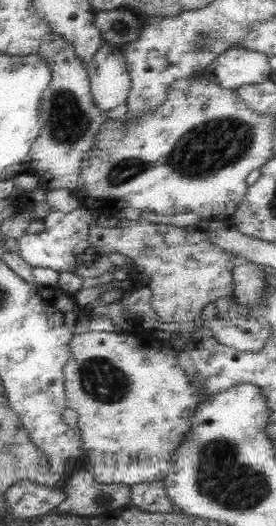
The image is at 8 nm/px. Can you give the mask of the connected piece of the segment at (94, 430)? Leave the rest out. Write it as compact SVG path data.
M93 331L87 333L74 334L70 340L70 357L63 368L63 378L65 379L64 399L65 407L78 413L77 427L81 440L84 455L86 456L86 465L90 465L90 473L94 476L94 481L99 484L124 484L132 486L140 483L154 483L163 481L169 472L171 462L173 461L173 451L179 444L179 441L187 429L190 427L191 414L198 403L199 388L192 384L190 376L178 364L177 351L173 346L164 345L162 341L157 342L152 334L145 333L141 335L126 335L115 332Z

